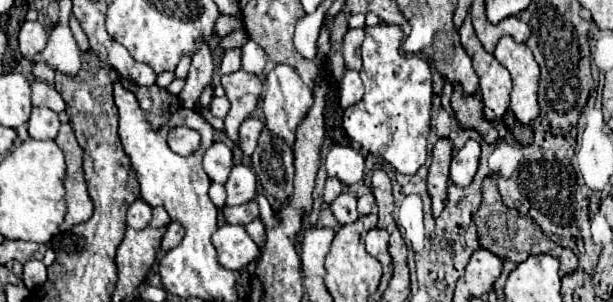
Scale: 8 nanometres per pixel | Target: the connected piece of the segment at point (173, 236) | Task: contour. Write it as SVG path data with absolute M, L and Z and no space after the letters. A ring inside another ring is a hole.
M171 222L167 226L167 232L165 232L163 240L161 240L161 252L167 252L167 250L175 248L183 240L183 236L185 236L185 228L179 222Z

